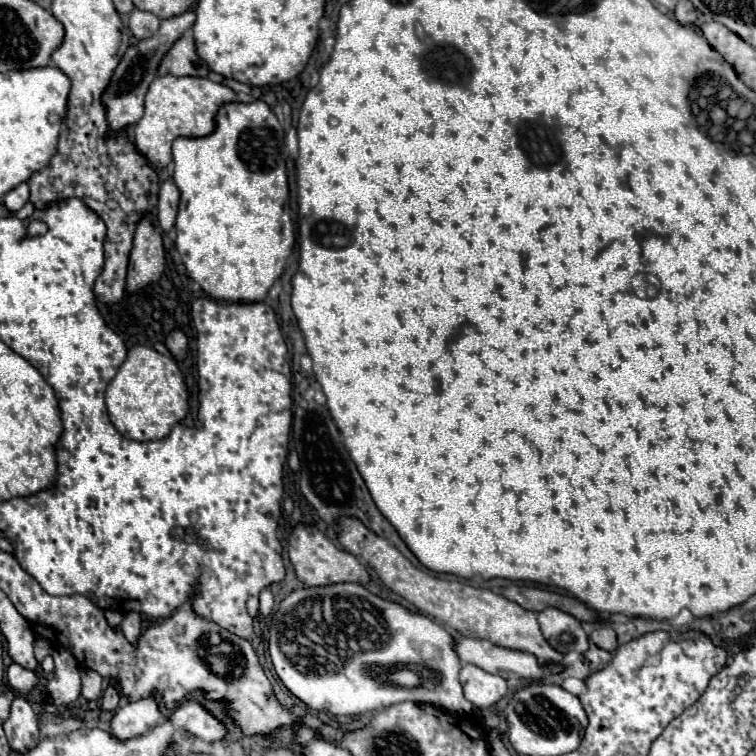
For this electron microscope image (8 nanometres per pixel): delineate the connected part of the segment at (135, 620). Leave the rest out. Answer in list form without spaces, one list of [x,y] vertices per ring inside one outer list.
[[[133,611],[127,613],[125,619],[123,619],[123,623],[121,623],[121,629],[123,629],[123,635],[131,643],[135,643],[137,637],[139,637],[139,633],[141,633],[141,617],[139,617],[139,613],[133,613]]]

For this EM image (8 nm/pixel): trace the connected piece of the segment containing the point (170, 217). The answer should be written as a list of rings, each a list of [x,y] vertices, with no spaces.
[[[167,179],[161,183],[159,189],[159,203],[157,203],[157,223],[161,225],[161,229],[169,231],[175,225],[175,217],[177,217],[177,207],[179,207],[179,189],[177,185]]]

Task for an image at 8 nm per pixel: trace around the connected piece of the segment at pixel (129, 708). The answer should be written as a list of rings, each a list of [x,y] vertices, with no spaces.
[[[155,697],[139,699],[135,703],[125,703],[113,713],[109,733],[111,737],[117,737],[119,741],[127,741],[127,739],[149,733],[149,729],[159,725],[161,719],[163,717]]]

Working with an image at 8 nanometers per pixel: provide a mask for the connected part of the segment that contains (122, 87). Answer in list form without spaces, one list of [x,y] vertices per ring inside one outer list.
[[[189,9],[189,11],[185,11],[185,13],[177,15],[177,17],[163,19],[159,31],[153,37],[141,39],[133,47],[127,49],[127,53],[123,55],[121,63],[117,65],[117,69],[115,69],[115,73],[111,77],[111,83],[109,83],[107,91],[103,93],[103,105],[107,109],[107,119],[109,119],[109,125],[111,125],[113,131],[125,129],[125,127],[129,127],[131,123],[137,123],[143,117],[145,93],[147,93],[149,85],[153,83],[153,79],[157,77],[157,69],[159,69],[161,57],[165,57],[165,53],[173,47],[173,41],[181,39],[181,35],[187,29],[193,27],[195,17],[197,17],[195,11]]]

